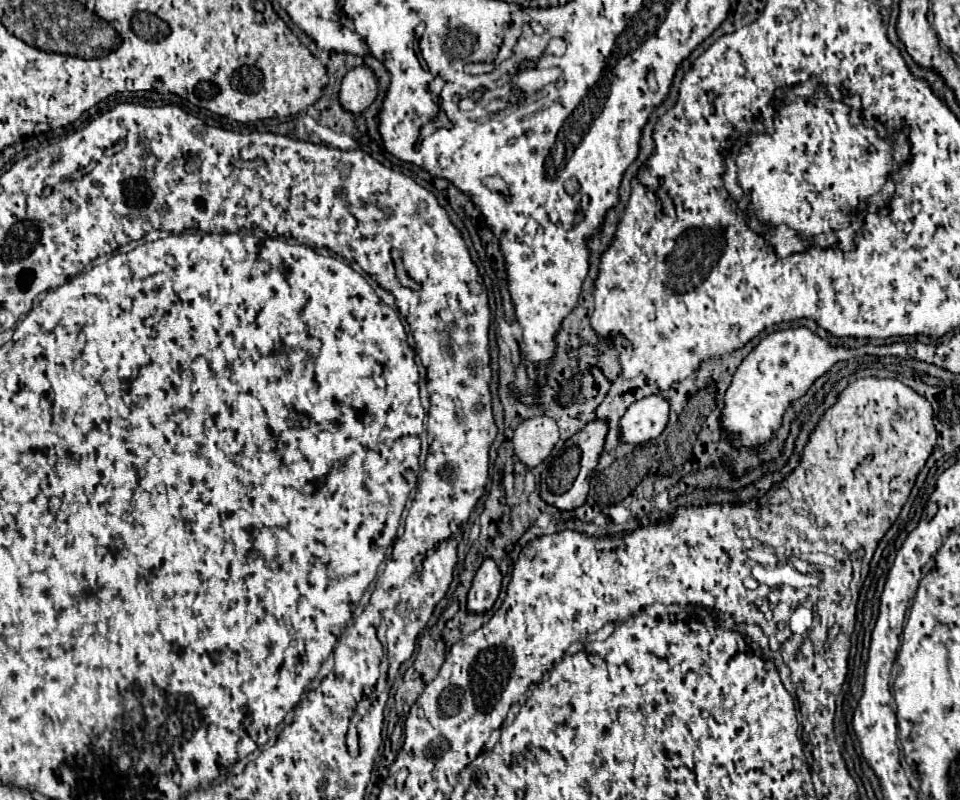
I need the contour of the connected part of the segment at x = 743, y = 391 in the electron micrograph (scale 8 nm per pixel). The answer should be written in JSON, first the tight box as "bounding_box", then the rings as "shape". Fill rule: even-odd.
{"bounding_box":[722,326,894,446],"shape":[[[806,326],[786,328],[772,332],[760,340],[760,344],[744,358],[738,366],[730,388],[726,390],[722,426],[726,432],[734,434],[734,446],[758,446],[772,438],[774,430],[780,426],[782,414],[794,398],[800,398],[812,382],[828,372],[838,360],[848,360],[852,356],[874,354],[886,356],[894,354],[892,346],[872,346],[864,344],[860,348],[832,346],[828,340],[820,338]]]}

